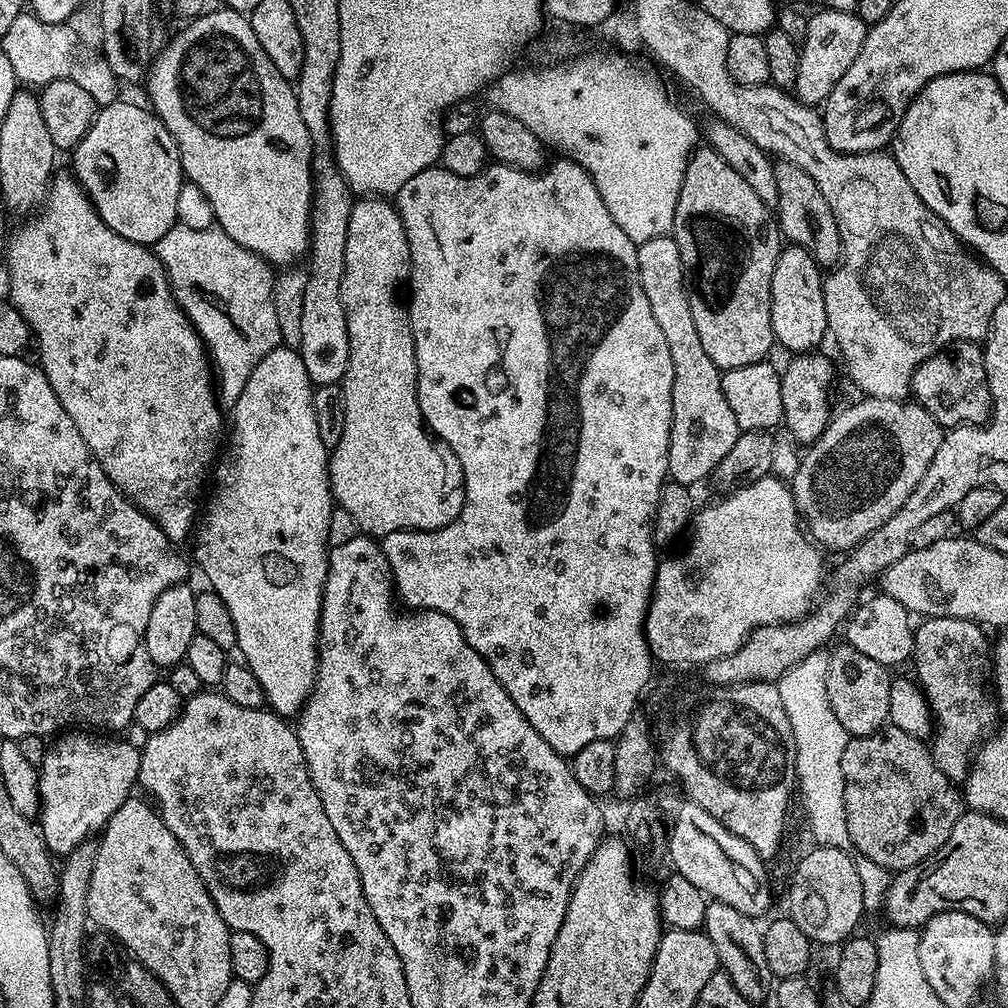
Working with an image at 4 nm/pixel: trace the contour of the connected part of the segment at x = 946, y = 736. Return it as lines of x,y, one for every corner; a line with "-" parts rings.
930,616
919,621
914,632
914,680
924,692
931,708
934,731
930,736
932,757
953,782
968,779
968,769
973,767
974,753
982,741
997,727
998,697
994,687
994,669
992,666
993,645
988,644
989,633
972,620
959,620
953,616

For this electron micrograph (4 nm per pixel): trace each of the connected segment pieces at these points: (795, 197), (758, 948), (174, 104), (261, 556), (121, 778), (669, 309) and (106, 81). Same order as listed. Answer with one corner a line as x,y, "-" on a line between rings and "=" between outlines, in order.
780,160
776,164
774,179
778,182
778,202
774,212
778,217
781,237
789,245
807,250
821,269
835,268
840,262
844,247
838,234
834,210
830,210
830,202
826,202
822,190
818,190
818,182
814,182
814,178
806,174
806,170
794,166
788,160
=
712,900
706,906
703,931
718,952
721,969
734,982
738,992
753,1002
763,998
773,979
773,974
766,965
763,931
757,924
759,923
753,917
742,914
742,910
734,910
734,906
726,906
717,900
=
223,6
217,7
217,12
211,12
211,10
205,11
203,14
189,19
188,24
164,49
157,51
155,53
154,59
151,63
151,67
148,69
146,75
146,85
148,84
148,100
147,103
150,105
151,111
155,112
156,116
162,123
166,126
166,130
170,130
170,134
174,138
174,142
178,146
180,151
180,161
182,162
182,170
184,171
185,177
191,183
198,186
198,190
202,190
202,194
206,194
206,198
210,198
210,206
214,206
214,214
216,215
216,224
218,225
220,231
230,234
230,238
234,238
234,242
238,242
242,246
246,246
246,250
256,253
257,256
261,256
264,260
267,260
269,264
273,266
279,266
279,264
284,264
280,266
292,266
297,263
296,260
300,255
303,257
305,253
309,251
310,248
310,225
312,222
312,186
314,183
314,169
312,166
312,139
308,137
308,131
306,130
306,122
302,122
302,114
298,111
298,98
296,97
295,87
286,78
282,78
282,74
278,74
278,69
275,68
274,62
270,62
270,58
266,55
266,50
262,50
262,45
258,42
258,38
254,35
254,30
252,29
251,19
245,13
235,12
229,8
=
283,346
275,348
266,354
266,358
262,360
254,368
254,374
250,374
250,382
246,382
246,390
242,392
242,395
235,406
231,409
230,420
232,424
232,452
228,452
224,456
224,461
217,463
214,468
214,476
216,472
216,489
212,492
212,497
208,500
208,505
203,505
202,515
198,520
198,527
194,532
194,540
196,536
196,564
204,571
204,576
208,579
207,587
218,594
218,598
222,598
222,602
226,602
226,610
230,610
230,618
234,618
234,630
236,631
236,648
238,652
241,652
243,663
247,665
247,668
253,672
254,676
258,680
258,685
261,686
264,691
264,699
267,707
271,711
275,712
277,716
283,716
285,718
292,718
299,713
300,709
304,707
304,704
308,700
309,694
312,692
312,687
316,681
316,671
318,670
318,662
320,661
320,611
322,610
322,598
324,597
324,587
326,586
326,574
328,573
328,553
330,551
330,545
328,542
328,527
330,526
330,514
334,507
334,501
332,498
332,488
328,485
328,457
330,450
322,442
321,436
318,435
318,422
314,419
314,402
312,401
312,394
314,391
314,385
310,374
306,374
306,362
302,362
299,351
295,348
285,348
=
68,730
59,738
53,739
50,747
44,753
44,761
38,766
38,775
40,778
40,810
38,813
39,833
44,837
44,844
57,857
63,858
74,851
79,844
85,840
95,837
97,833
108,827
108,820
118,810
118,806
122,806
122,802
126,802
133,795
132,784
134,785
140,778
140,748
137,745
127,744
124,740
111,740
108,734
93,734
88,730
=
671,234
650,238
638,245
636,253
642,291
646,293
646,302
650,302
650,310
662,329
670,359
674,362
668,474
671,483
697,486
715,473
718,462
722,462
734,442
738,442
740,427
726,402
726,394
722,394
721,369
710,362
702,341
698,339
694,314
690,314
690,298
684,283
678,242
=
31,12
20,13
11,26
11,32
2,40
6,56
13,62
17,81
22,84
29,81
41,88
51,81
70,80
77,82
86,94
94,98
97,107
113,104
120,96
119,80
103,55
95,52
85,60
80,36
72,27
69,23
42,22

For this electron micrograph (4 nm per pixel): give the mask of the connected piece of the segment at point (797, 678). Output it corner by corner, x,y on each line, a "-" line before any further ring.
821,650
814,654
806,654
802,662
798,662
786,674
781,676
776,689
782,694
782,706
786,706
786,718
790,718
790,726
796,743
796,778
798,796
804,799
804,812
808,815
808,828
817,845
822,848
833,848
846,853
853,851
850,842
850,830
846,826
846,802
844,801
844,779
842,778
842,750
846,750
849,742
848,731
834,718
834,710
830,706
830,698
826,694
826,670
828,669
828,652

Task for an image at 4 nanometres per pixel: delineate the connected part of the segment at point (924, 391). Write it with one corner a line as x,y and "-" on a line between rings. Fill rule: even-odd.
961,340
960,343
951,345
942,352
935,352
930,358
926,358
926,362
922,362
914,370
910,392
915,403
924,407
945,430
958,428
961,424
977,426
985,424
988,417
992,415
992,395
986,382
983,347
971,340

